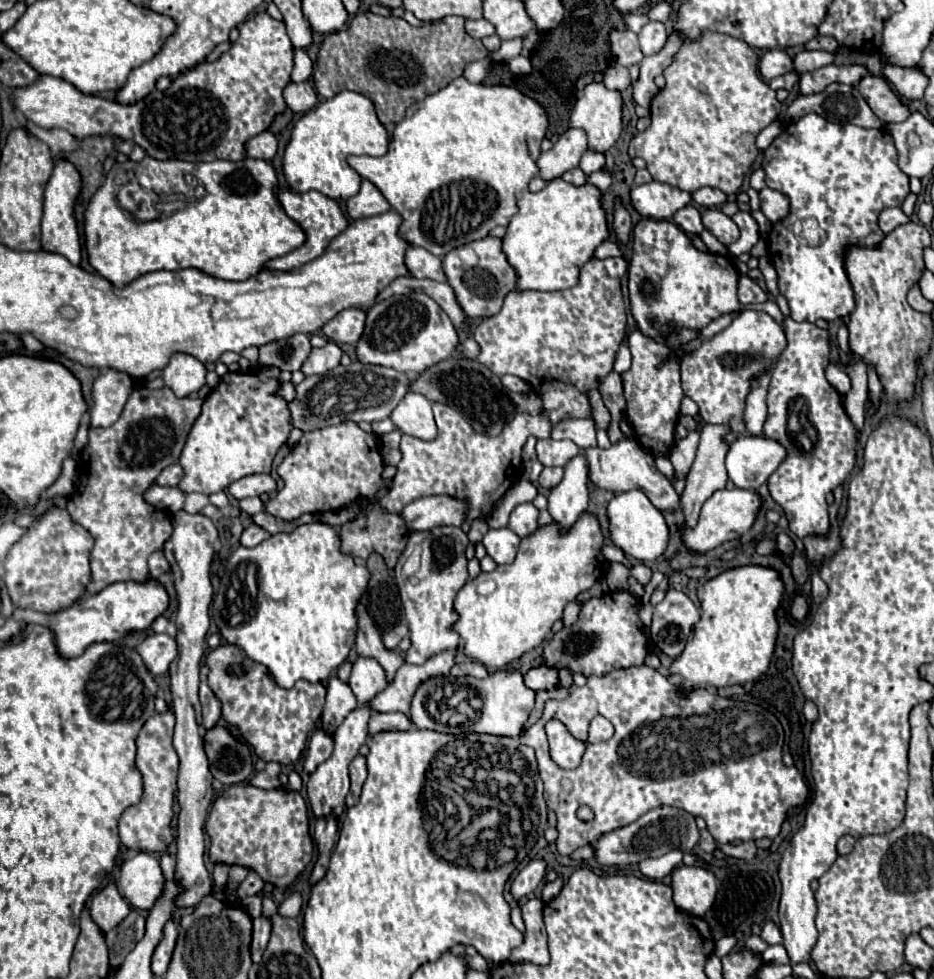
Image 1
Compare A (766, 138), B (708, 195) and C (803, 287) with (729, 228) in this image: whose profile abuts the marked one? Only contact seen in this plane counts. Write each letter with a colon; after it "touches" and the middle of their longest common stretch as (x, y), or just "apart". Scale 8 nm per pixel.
A: apart
B: touches (710, 208)
C: apart

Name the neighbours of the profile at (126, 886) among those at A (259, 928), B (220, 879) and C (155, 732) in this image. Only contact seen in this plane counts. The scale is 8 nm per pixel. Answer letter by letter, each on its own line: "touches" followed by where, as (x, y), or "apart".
A: apart
B: apart
C: touches (146, 851)

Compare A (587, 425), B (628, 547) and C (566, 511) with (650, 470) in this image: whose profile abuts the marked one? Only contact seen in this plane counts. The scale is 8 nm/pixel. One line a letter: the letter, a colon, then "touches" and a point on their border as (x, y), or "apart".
A: touches (588, 446)
B: touches (644, 494)
C: touches (587, 466)

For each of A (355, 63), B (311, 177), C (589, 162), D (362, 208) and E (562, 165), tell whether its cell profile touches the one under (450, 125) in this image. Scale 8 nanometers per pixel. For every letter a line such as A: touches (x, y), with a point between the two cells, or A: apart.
A: touches (423, 98)
B: touches (366, 155)
C: apart
D: touches (378, 190)
E: touches (536, 163)

